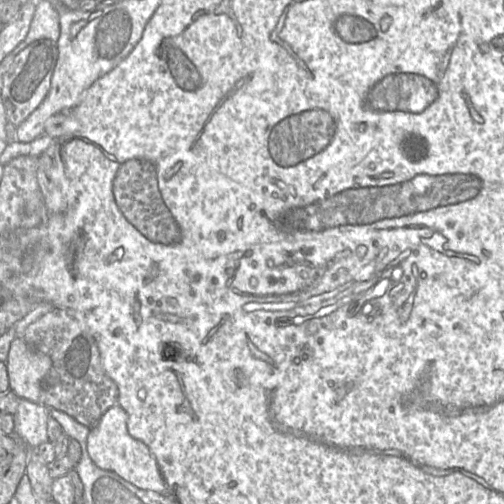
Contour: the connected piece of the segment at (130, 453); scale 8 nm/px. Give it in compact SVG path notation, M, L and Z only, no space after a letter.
M118 404L111 407L91 428L87 439L90 458L101 469L115 472L124 480L143 490L169 495L168 487L150 449L140 440L130 436L127 429L128 415Z

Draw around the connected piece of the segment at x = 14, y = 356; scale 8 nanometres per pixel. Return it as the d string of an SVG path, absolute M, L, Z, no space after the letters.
M22 337L15 338L10 346L6 367L10 391L22 399L42 404L42 389L45 376L52 367L49 356L32 349Z

